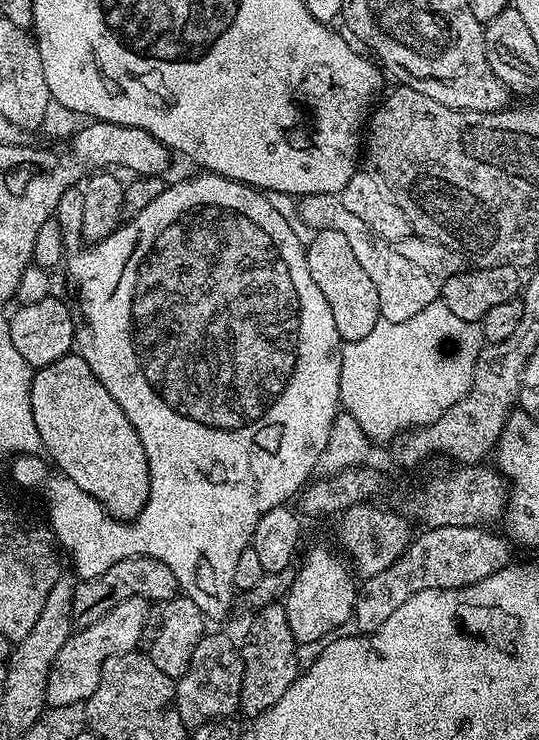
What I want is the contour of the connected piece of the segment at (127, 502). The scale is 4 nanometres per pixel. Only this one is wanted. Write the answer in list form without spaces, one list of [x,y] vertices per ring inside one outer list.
[[[69,354],[58,358],[54,362],[50,362],[44,368],[35,369],[32,373],[32,383],[28,386],[28,401],[32,407],[32,417],[34,424],[38,426],[38,434],[40,435],[40,447],[46,453],[47,459],[53,465],[56,464],[59,471],[70,482],[74,482],[74,486],[80,488],[81,493],[89,501],[100,505],[103,511],[107,512],[113,520],[122,520],[131,522],[141,510],[146,506],[148,495],[150,494],[150,474],[148,473],[148,459],[146,458],[146,450],[142,450],[142,438],[138,438],[138,430],[134,430],[134,426],[130,422],[130,418],[126,418],[126,414],[122,414],[122,406],[118,406],[118,402],[114,402],[114,398],[110,398],[110,390],[106,390],[106,386],[102,386],[102,382],[98,382],[98,378],[94,378],[94,370],[90,370],[90,366],[86,366],[86,362],[78,354]]]

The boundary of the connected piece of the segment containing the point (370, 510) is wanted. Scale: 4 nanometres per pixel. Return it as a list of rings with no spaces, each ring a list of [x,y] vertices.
[[[379,503],[355,504],[342,513],[340,520],[340,544],[353,573],[361,581],[369,580],[374,574],[382,574],[406,549],[412,539],[413,529],[408,529],[409,517],[400,515],[391,507],[379,508]]]

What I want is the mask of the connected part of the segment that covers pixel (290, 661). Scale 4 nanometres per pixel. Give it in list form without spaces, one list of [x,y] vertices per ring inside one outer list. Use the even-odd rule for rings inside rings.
[[[273,602],[255,609],[252,621],[248,624],[248,633],[242,640],[244,673],[242,674],[242,692],[240,694],[239,711],[245,712],[248,718],[261,716],[288,687],[295,682],[301,668],[296,657],[297,642],[290,626],[286,622],[286,610],[283,603]]]

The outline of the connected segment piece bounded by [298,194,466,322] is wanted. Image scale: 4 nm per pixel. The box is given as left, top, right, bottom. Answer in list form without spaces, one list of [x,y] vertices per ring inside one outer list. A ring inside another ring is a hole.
[[[337,194],[299,197],[298,207],[306,226],[317,230],[338,230],[338,234],[344,235],[346,242],[350,242],[362,270],[366,270],[370,282],[374,282],[374,290],[378,290],[381,317],[390,322],[406,322],[414,318],[414,314],[441,299],[446,282],[454,273],[465,271],[466,261],[463,256],[433,240],[409,238],[389,242],[378,238],[368,229],[366,222],[360,221],[355,214],[350,214],[350,210],[346,210],[346,206],[342,206]]]

